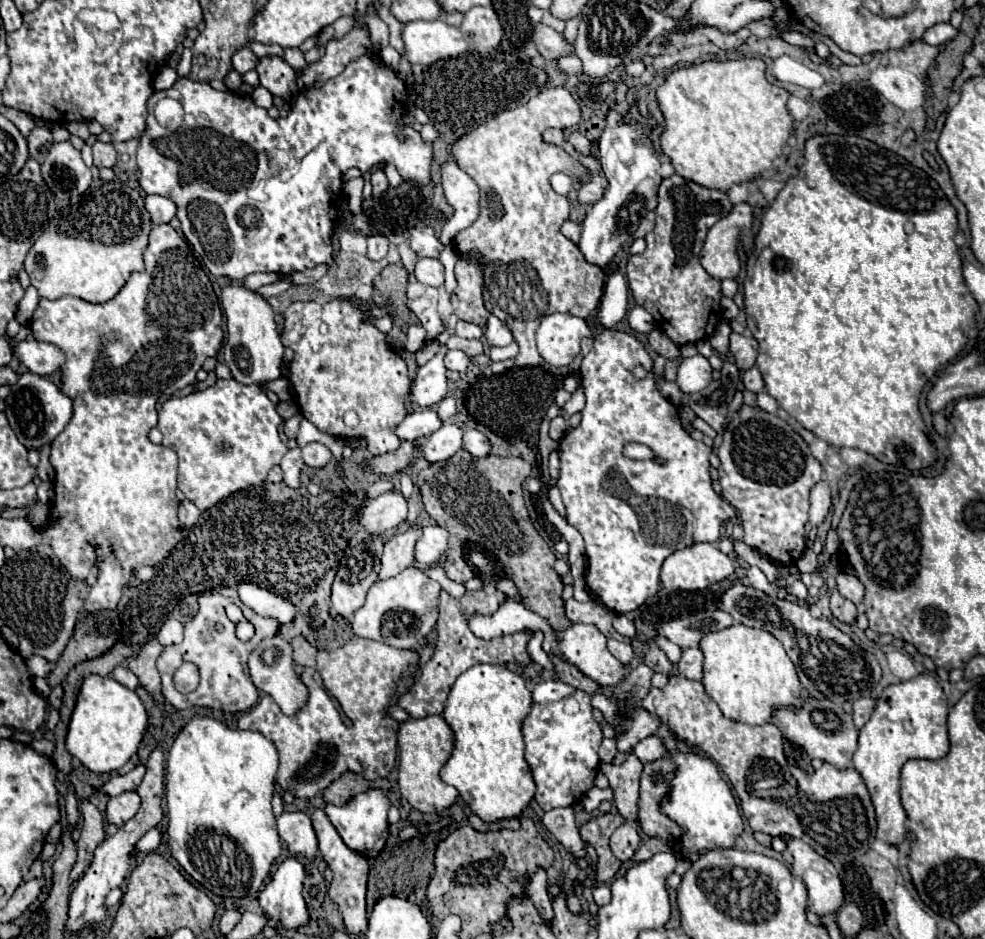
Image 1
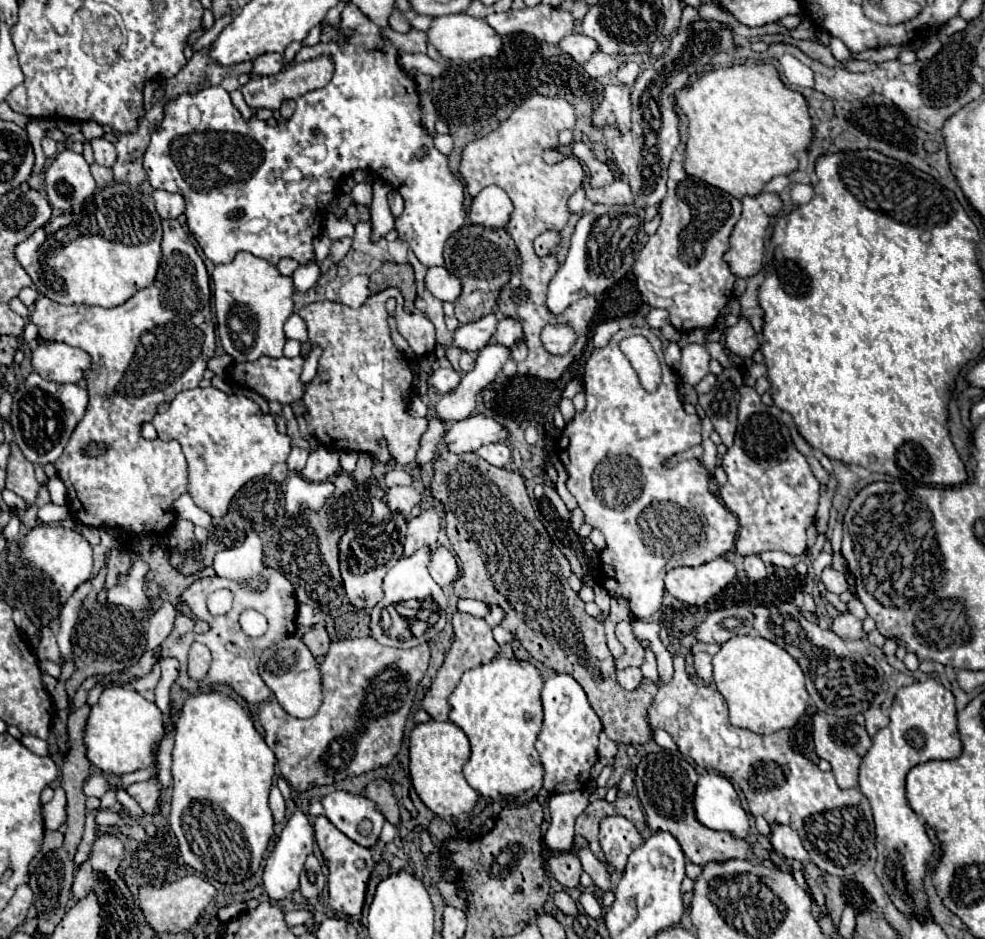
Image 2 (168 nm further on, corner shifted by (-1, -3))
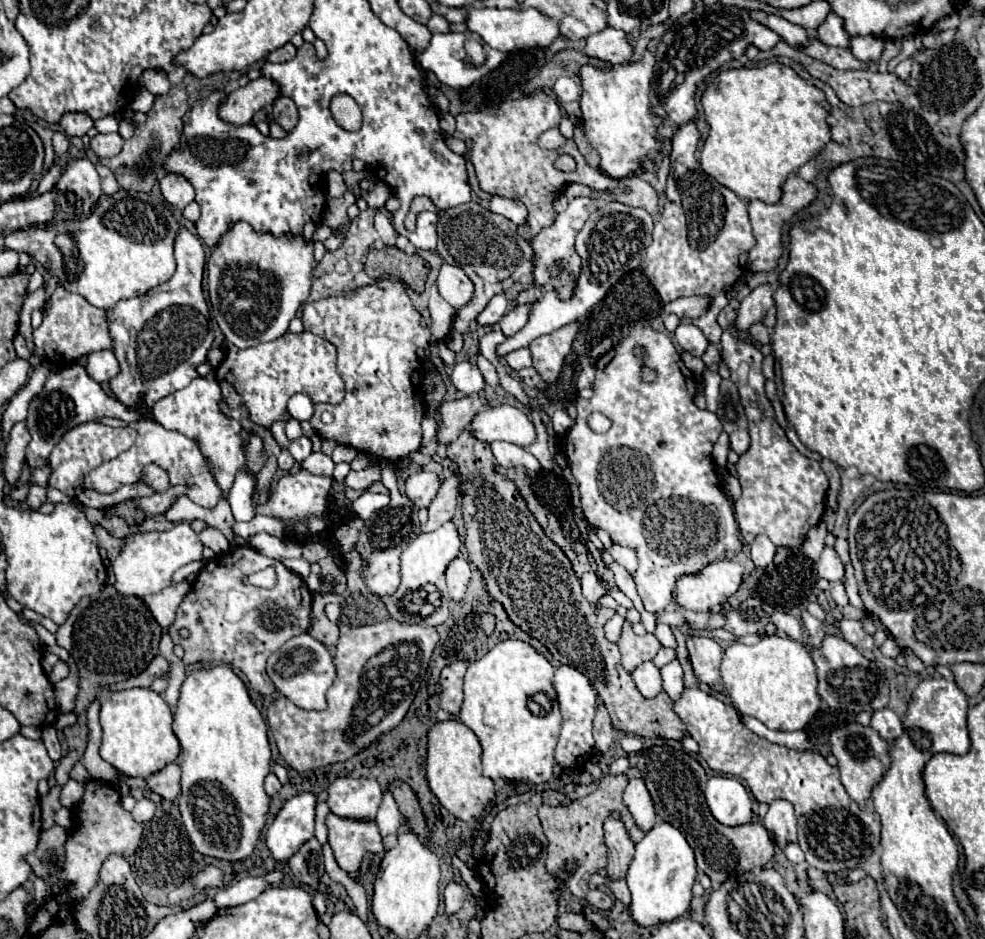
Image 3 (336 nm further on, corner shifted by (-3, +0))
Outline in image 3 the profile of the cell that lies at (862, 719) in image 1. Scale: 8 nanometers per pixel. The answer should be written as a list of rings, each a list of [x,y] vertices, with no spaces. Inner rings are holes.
[[[889,708],[875,710],[873,716],[871,716],[871,726],[887,742],[893,742],[893,740],[897,740],[903,734],[903,726],[901,726],[899,716],[893,710],[889,710]]]

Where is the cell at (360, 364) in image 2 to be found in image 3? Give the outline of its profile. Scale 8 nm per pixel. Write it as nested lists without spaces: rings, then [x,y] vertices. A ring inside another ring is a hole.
[[[381,278],[351,296],[305,304],[303,326],[337,346],[337,372],[347,388],[341,404],[317,404],[309,424],[319,436],[391,464],[415,452],[421,444],[421,420],[425,416],[417,346],[429,346],[431,332],[421,326],[421,314],[413,308],[403,282]],[[325,412],[331,414],[331,420],[321,420]]]

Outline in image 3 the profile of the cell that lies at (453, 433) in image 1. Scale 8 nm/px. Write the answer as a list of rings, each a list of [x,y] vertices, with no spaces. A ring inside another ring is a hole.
[[[503,404],[503,406],[489,406],[483,408],[471,424],[471,432],[485,442],[511,442],[521,448],[533,444],[537,440],[535,426],[531,418],[517,410],[515,406]]]

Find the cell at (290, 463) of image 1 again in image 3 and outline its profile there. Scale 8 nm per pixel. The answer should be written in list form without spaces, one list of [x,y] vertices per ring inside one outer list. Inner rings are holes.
[[[305,436],[293,440],[291,446],[289,446],[289,452],[293,454],[293,458],[295,458],[297,462],[303,462],[303,460],[311,454],[311,440],[305,438]]]

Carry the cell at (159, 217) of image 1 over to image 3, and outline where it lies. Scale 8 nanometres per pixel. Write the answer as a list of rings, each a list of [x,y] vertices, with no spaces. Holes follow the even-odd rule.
[[[169,172],[161,182],[161,192],[165,196],[165,200],[177,210],[181,212],[189,202],[195,200],[195,190],[191,186],[191,182],[181,176],[181,174],[173,174]]]

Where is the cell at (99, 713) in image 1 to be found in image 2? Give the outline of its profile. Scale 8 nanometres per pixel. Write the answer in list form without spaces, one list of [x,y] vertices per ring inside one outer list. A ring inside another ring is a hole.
[[[129,685],[125,687],[107,687],[99,701],[91,707],[83,741],[87,747],[87,759],[91,765],[101,769],[103,773],[123,775],[153,763],[153,745],[163,735],[161,711],[155,703],[143,699]]]

